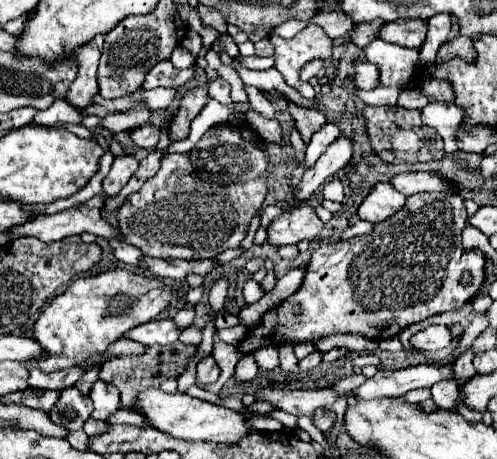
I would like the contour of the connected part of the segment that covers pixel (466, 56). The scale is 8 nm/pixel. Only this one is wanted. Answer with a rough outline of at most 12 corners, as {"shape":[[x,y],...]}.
{"shape":[[468,37],[448,39],[436,63],[450,59],[474,61],[476,49]]}

